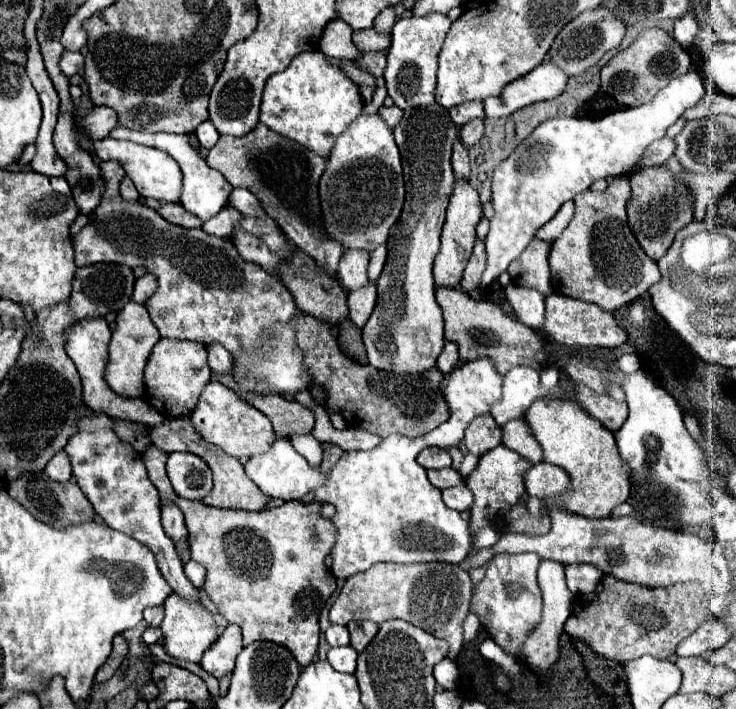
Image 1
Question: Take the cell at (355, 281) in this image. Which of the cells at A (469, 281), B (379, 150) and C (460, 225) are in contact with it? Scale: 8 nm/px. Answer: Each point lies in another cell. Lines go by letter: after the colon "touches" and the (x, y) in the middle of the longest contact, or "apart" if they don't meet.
A: apart
B: touches (358, 249)
C: apart

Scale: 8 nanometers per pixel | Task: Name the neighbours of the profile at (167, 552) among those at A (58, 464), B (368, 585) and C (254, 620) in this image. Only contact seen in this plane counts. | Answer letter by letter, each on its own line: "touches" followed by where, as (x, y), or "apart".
A: touches (70, 463)
B: apart
C: touches (150, 479)

